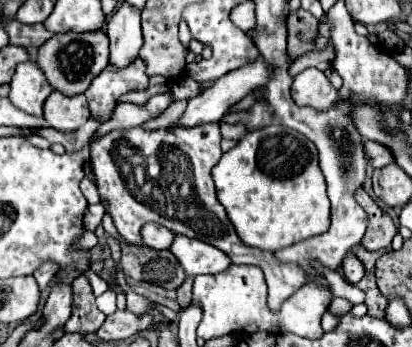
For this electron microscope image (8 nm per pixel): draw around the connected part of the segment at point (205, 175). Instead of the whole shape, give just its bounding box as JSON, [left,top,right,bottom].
[91,123,307,311]

